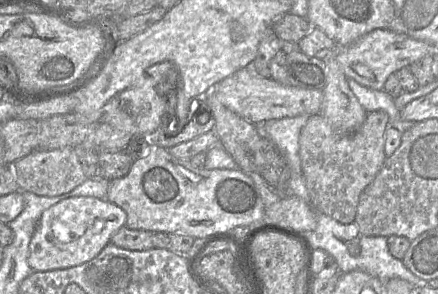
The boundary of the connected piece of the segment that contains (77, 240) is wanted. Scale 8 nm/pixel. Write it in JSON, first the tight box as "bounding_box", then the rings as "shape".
{"bounding_box":[28,196,126,272],"shape":[[[85,196],[66,198],[42,213],[29,243],[28,265],[34,272],[45,272],[86,263],[110,243],[116,231],[126,226],[126,220],[126,212],[108,199]]]}

